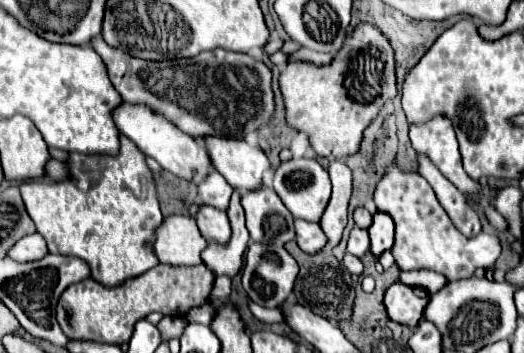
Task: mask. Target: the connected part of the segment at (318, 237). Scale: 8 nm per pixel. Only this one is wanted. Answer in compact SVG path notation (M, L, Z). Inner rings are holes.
M296 219L294 229L296 229L296 243L302 251L316 253L326 245L326 235L322 233L318 223L308 223L308 221Z

